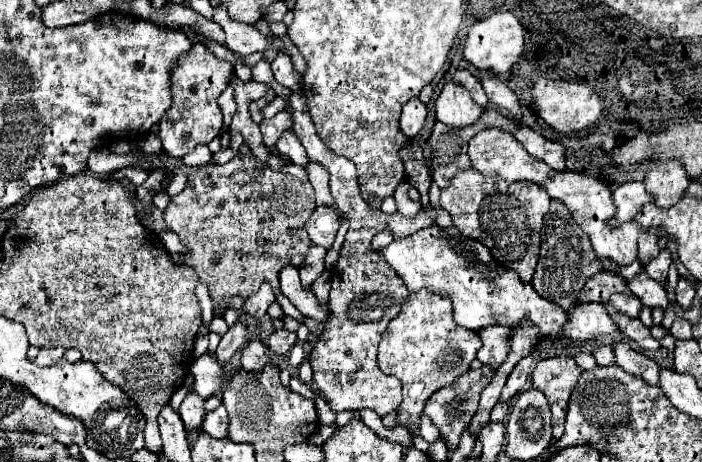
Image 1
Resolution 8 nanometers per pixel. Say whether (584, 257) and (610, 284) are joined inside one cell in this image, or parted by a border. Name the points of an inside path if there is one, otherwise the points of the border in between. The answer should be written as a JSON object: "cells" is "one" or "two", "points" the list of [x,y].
{"cells":"two","points":[[577,303],[578,296],[584,289],[584,284],[586,284],[588,278],[600,272],[605,272],[621,276],[625,279]]}

